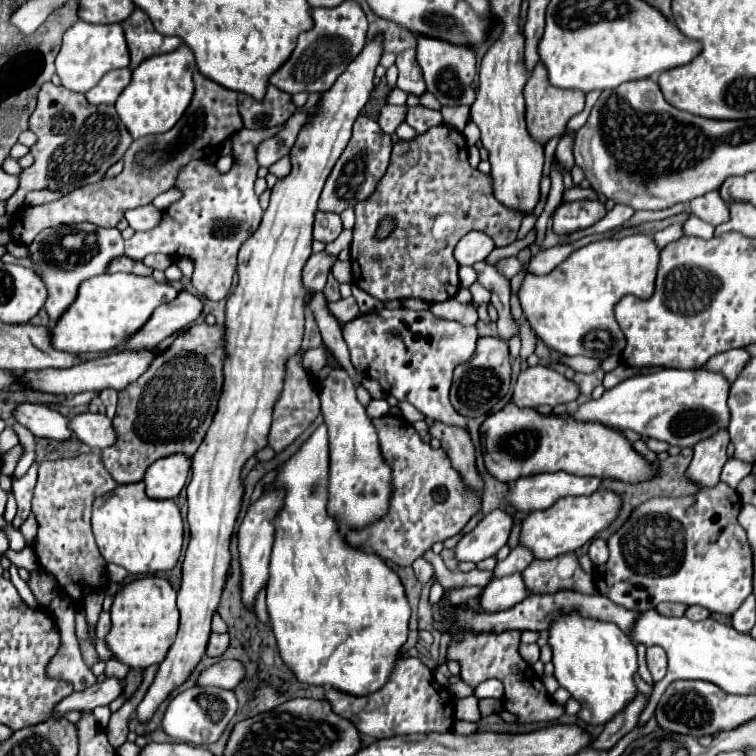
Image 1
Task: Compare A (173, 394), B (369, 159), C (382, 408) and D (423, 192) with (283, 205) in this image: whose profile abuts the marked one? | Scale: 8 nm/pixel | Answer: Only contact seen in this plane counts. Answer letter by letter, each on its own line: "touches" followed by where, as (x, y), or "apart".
A: touches (220, 390)
B: touches (337, 161)
C: apart
D: apart

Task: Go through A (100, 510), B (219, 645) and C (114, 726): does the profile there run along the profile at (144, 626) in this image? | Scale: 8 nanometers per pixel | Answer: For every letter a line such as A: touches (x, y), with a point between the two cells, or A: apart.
A: touches (150, 574)
B: apart
C: touches (151, 665)

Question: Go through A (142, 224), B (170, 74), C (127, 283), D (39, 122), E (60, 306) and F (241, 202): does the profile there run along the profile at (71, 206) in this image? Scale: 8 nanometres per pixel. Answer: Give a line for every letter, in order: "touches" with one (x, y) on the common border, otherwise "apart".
A: touches (135, 207)
B: touches (181, 115)
C: apart
D: touches (85, 185)
E: touches (70, 224)
F: touches (184, 166)

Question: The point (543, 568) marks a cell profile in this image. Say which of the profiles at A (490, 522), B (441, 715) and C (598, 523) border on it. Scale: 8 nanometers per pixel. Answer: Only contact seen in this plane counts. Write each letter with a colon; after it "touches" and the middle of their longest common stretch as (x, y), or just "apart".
A: apart
B: apart
C: touches (546, 558)

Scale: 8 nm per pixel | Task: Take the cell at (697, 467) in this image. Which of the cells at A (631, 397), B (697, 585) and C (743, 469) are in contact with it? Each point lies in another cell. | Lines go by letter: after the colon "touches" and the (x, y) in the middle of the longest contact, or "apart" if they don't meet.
A: touches (710, 436)
B: touches (708, 487)
C: touches (722, 468)

